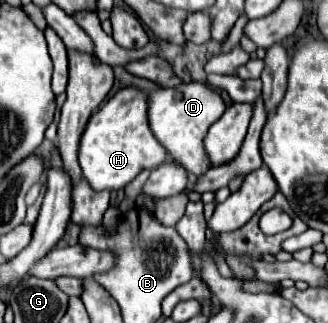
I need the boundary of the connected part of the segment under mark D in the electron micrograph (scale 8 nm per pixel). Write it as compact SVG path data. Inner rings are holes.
M183 83L177 89L157 89L151 91L147 95L147 103L149 103L149 127L155 135L155 139L167 149L167 153L181 163L183 167L187 167L189 171L193 171L197 177L203 175L209 167L207 163L207 155L203 149L203 137L207 133L207 129L225 113L225 103L221 99L221 95L209 87L205 87L203 83Z

